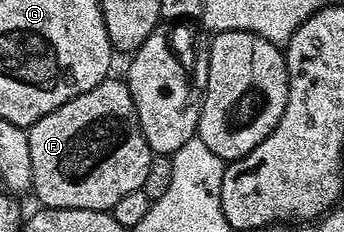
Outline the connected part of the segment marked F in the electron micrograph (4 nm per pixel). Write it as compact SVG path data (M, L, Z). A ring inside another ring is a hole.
M105 79L93 86L93 90L85 90L85 94L77 94L77 98L65 102L65 106L57 106L57 110L45 114L45 118L27 129L27 137L29 162L33 166L31 188L40 200L38 203L45 208L110 212L125 194L133 194L133 190L142 188L153 155L139 125L133 94L129 94L122 79Z

